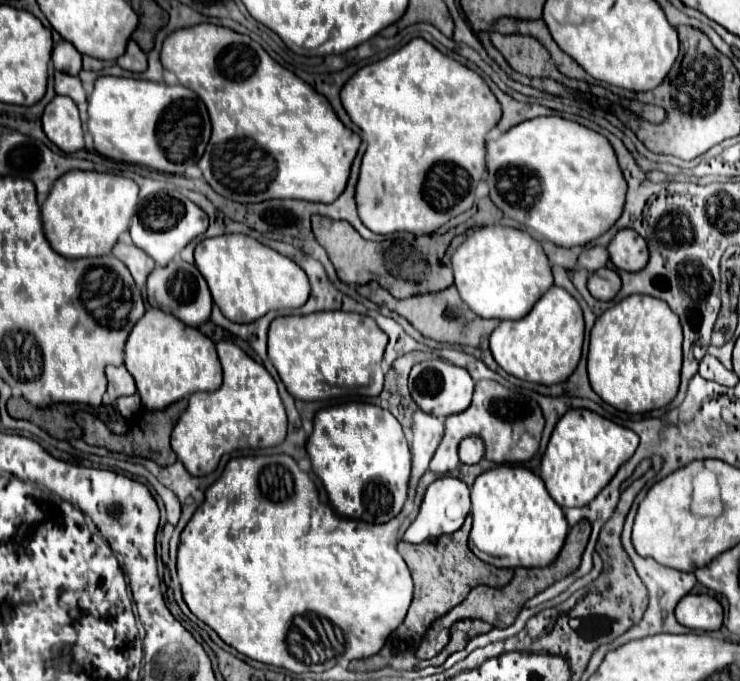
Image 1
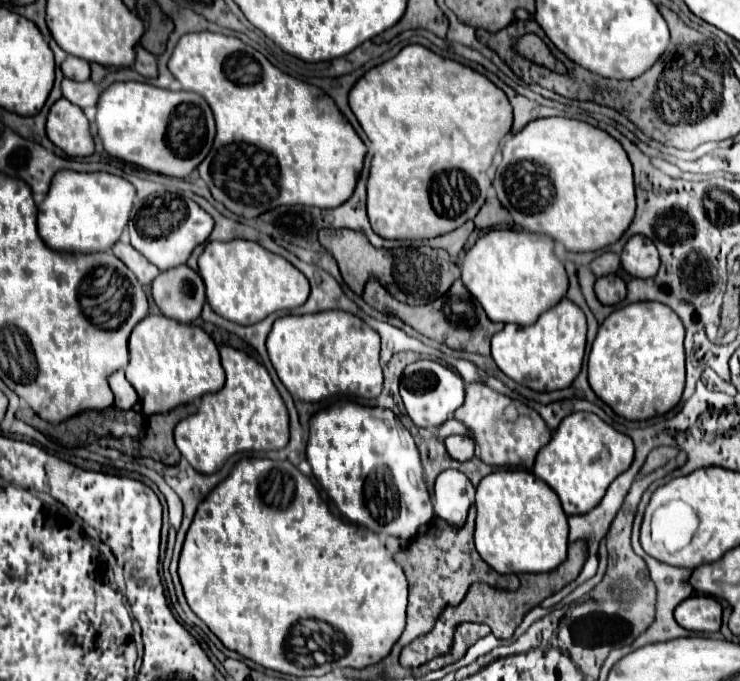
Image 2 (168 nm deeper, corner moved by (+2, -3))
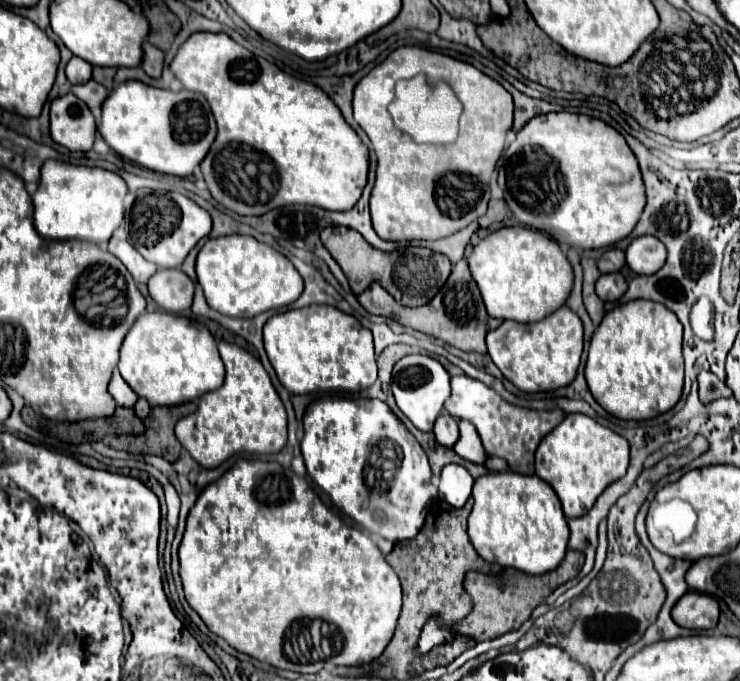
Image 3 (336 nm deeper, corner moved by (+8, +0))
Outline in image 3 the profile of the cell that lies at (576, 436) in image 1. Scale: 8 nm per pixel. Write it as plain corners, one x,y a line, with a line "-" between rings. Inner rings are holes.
571,413
557,429
553,429
539,445
535,455
535,473
547,481
557,493
565,517
585,515
597,497
617,479
621,479
629,465
629,443
625,437
599,425
595,419

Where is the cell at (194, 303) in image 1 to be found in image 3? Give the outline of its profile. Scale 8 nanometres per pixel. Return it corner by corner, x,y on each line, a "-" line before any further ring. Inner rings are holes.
159,269
147,285
149,295
161,309
181,313
191,307
193,281
181,269

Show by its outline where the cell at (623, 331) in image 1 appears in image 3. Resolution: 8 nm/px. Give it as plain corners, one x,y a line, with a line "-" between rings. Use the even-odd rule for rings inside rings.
635,299
611,309
603,317
601,325
595,329
585,365
585,379
595,401
607,413
625,421
645,421
673,409
683,391
681,339
683,339
683,325
677,321
677,315
665,309
665,305
661,303

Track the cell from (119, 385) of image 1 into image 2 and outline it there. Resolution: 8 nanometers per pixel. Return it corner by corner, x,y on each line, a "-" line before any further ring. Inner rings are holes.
117,370
115,374
109,376
109,386
111,386
113,394
115,394
115,402
113,402
115,408
119,408
119,410
129,410
129,408
137,402
137,392
135,392
135,388
127,382
123,370

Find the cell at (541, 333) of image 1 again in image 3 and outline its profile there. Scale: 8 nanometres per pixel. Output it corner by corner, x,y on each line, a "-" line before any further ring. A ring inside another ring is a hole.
561,307
533,325
503,321
487,333
487,347
493,363
517,389
525,393
553,391
575,379
583,353
583,323
569,307

